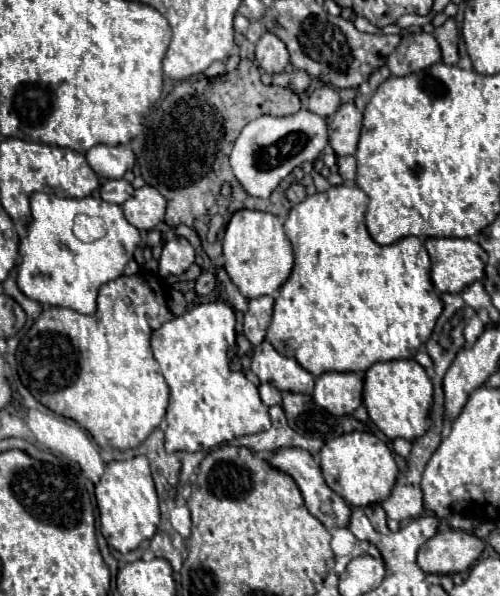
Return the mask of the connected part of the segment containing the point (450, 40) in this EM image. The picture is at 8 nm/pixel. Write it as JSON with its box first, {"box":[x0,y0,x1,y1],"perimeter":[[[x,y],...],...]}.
{"box":[433,18,459,64],"perimeter":[[[449,18],[443,26],[435,28],[433,36],[437,38],[441,52],[443,52],[443,62],[447,64],[457,64],[459,62],[459,54],[457,54],[457,44],[459,44],[459,34],[457,34],[457,26],[455,20]]]}

